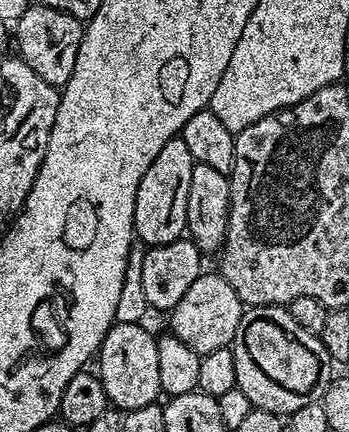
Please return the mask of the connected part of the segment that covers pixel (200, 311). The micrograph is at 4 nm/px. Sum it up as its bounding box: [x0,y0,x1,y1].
[169,274,245,357]

